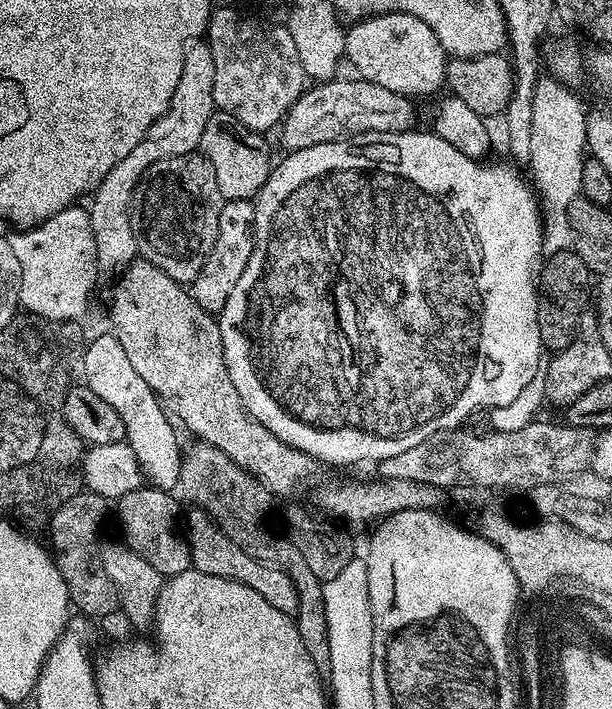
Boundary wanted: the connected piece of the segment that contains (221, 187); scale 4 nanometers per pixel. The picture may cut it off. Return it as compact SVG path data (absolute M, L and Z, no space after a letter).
M219 110L213 111L210 122L206 122L206 130L202 130L199 151L208 159L210 166L214 166L214 182L218 182L218 190L224 200L252 200L262 190L274 167L272 152L268 149L268 138L263 132L250 130L230 114Z

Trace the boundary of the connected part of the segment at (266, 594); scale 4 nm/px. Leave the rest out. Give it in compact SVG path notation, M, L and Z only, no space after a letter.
M193 507L192 513L188 516L188 528L186 524L186 539L190 558L192 559L192 568L202 574L210 574L218 578L230 578L234 582L242 582L242 586L250 586L250 590L258 590L274 610L282 610L282 614L295 617L298 610L298 598L290 578L282 570L274 566L266 566L258 562L258 558L250 558L226 534L217 526L215 520L202 509Z

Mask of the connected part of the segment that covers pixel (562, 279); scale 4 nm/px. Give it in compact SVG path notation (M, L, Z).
M573 249L559 251L545 259L537 285L538 328L541 345L551 353L557 353L570 346L580 327L581 314L588 310L588 284L590 273L585 263Z

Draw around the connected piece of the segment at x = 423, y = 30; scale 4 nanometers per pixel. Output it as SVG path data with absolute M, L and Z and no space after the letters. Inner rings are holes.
M391 12L355 21L344 34L344 55L359 79L386 86L386 90L399 96L428 96L445 87L444 48L434 30L430 30L422 18L414 18L414 14Z

